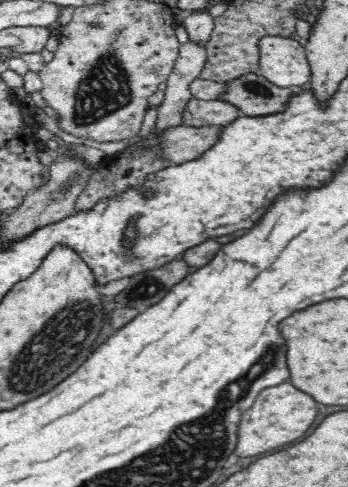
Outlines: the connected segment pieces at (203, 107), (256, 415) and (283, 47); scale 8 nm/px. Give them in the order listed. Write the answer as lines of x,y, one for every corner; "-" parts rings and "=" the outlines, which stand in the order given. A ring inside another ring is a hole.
192,97
185,106
182,122
184,126
224,126
234,122
236,118
245,114
232,106
229,102
220,99
201,100
=
280,384
280,386
272,386
268,390
262,390
258,394
256,402
252,404
252,408
242,414
240,428
238,428
236,454
238,456
254,456
254,454
284,446
292,440
298,440
310,430
314,418
316,418
314,398
296,390
294,386
=
265,36
259,40
259,72
282,88
302,88
311,80
305,47
288,37

